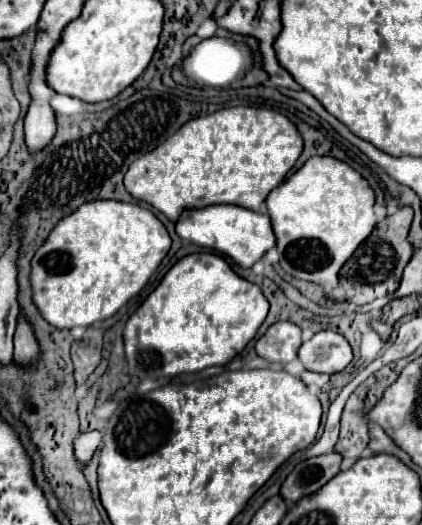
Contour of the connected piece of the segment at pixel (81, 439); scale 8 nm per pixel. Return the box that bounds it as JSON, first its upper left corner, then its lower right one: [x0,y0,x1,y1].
[75,431,101,463]

